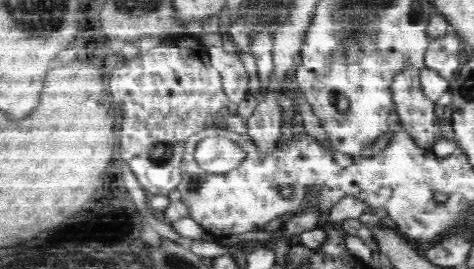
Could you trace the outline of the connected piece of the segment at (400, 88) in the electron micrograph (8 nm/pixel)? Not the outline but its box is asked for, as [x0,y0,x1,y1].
[389,64,445,148]

